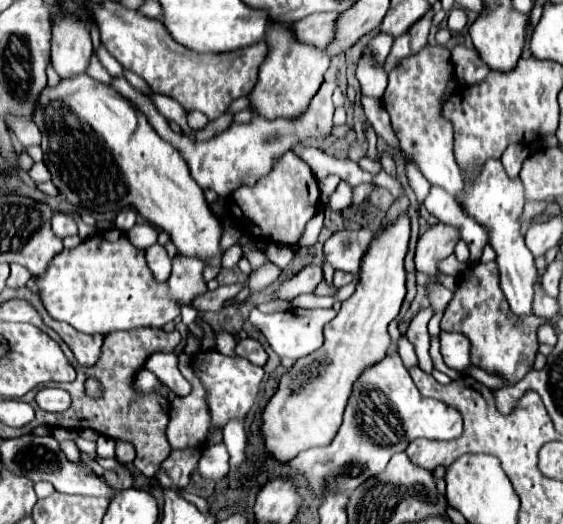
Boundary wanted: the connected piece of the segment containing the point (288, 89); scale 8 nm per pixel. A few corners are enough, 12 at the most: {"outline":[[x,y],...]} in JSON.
{"outline":[[269,27],[269,55],[247,95],[255,115],[299,117],[329,61]]}

